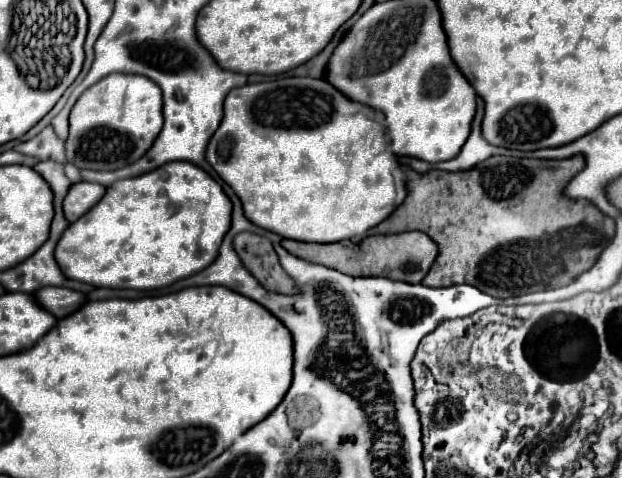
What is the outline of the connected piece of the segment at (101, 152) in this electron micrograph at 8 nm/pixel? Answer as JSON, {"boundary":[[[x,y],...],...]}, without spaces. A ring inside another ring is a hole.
{"boundary":[[[110,73],[86,89],[70,113],[68,161],[80,169],[120,169],[138,161],[162,129],[162,91],[148,77]]]}

